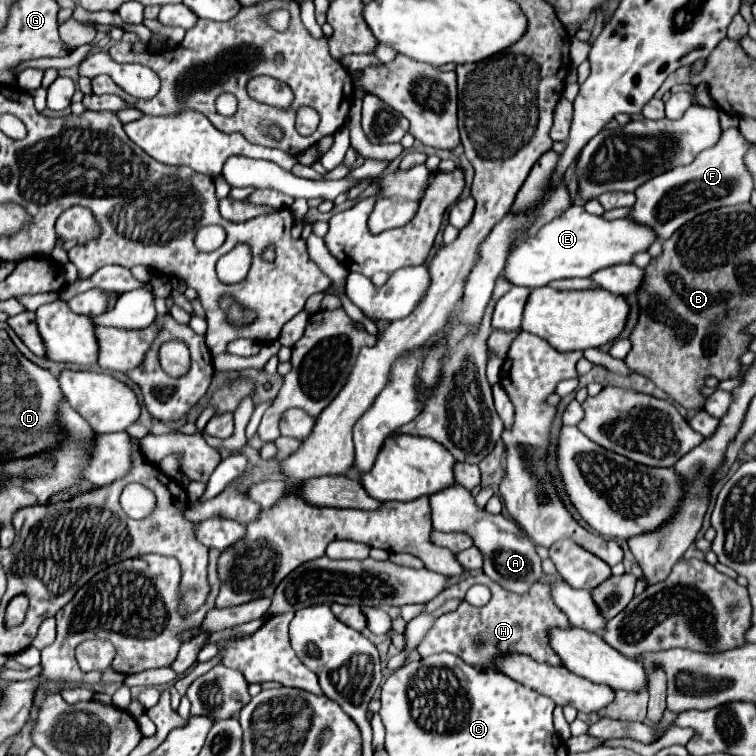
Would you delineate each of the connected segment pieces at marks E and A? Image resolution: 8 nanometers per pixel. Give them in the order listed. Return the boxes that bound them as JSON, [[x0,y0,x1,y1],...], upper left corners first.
[[504,206,658,288],[430,484,542,594]]

